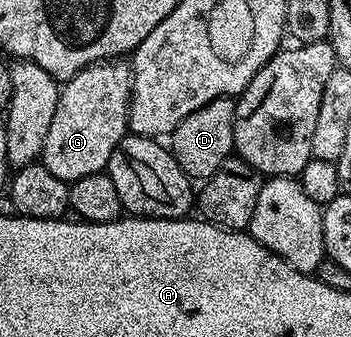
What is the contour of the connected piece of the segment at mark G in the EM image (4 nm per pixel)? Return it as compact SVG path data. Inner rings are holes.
M120 59L88 65L85 69L78 70L69 81L63 82L58 108L54 110L54 119L50 119L50 132L46 134L42 154L42 164L46 171L50 171L50 175L58 175L58 179L69 183L86 175L105 172L110 155L114 155L114 147L118 147L118 143L129 132L128 104L131 98L132 70Z

